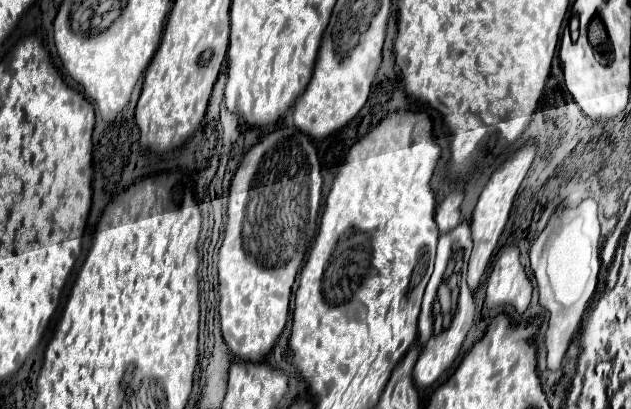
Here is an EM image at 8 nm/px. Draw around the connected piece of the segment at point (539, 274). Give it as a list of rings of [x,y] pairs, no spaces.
[[[585,199],[583,203],[571,209],[555,211],[545,231],[531,245],[529,255],[531,255],[531,269],[539,285],[539,303],[551,313],[549,327],[545,333],[547,367],[551,371],[557,371],[561,367],[563,355],[581,325],[589,299],[595,293],[597,275],[601,267],[599,251],[601,251],[601,233],[597,219],[597,203],[593,199]]]

